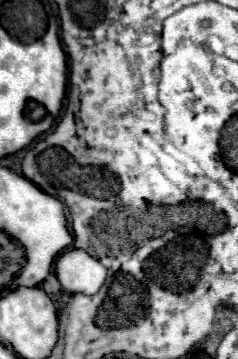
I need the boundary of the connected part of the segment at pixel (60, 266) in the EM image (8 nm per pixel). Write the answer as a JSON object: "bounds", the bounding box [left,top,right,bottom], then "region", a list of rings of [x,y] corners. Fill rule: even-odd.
{"bounds":[56,248,104,294],"region":[[[70,248],[56,260],[56,276],[62,284],[62,290],[68,294],[96,294],[104,280],[104,266],[84,250]]]}

